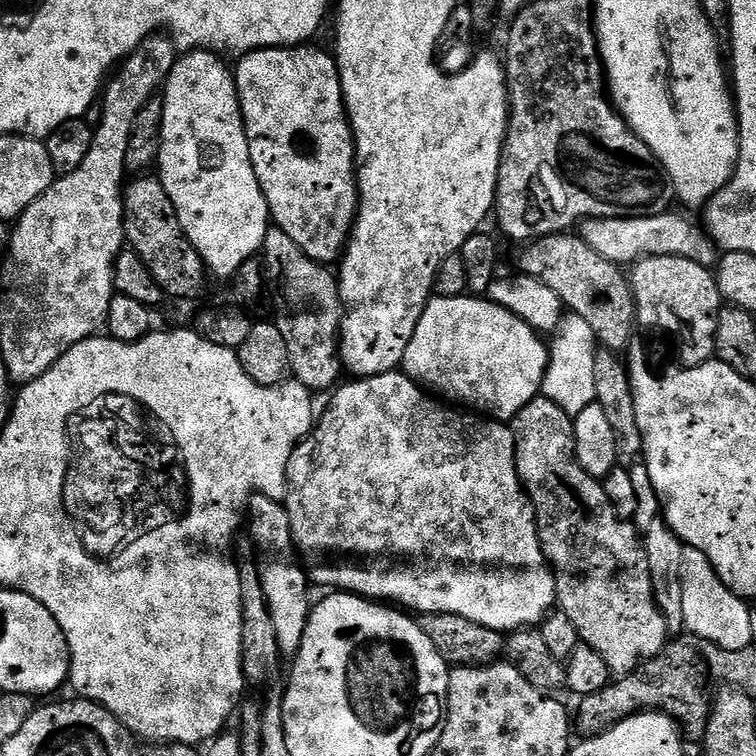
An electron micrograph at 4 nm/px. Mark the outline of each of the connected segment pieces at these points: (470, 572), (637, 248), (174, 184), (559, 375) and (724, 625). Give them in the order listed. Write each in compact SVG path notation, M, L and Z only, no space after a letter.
M400 370L383 372L377 376L352 378L349 381L349 384L341 383L331 393L332 405L325 410L321 420L319 417L318 427L314 432L316 453L311 456L310 453L301 451L293 455L292 461L288 464L286 507L290 518L292 542L306 565L311 583L328 588L324 590L351 592L365 598L383 598L401 609L411 610L416 614L426 612L458 614L462 618L470 618L470 622L478 622L490 630L505 634L517 632L519 628L540 625L544 617L557 607L556 574L544 556L536 529L536 515L516 469L516 439L511 427L499 420L485 418L483 415L473 414L471 411L441 402Z
M669 210L657 216L627 216L626 218L598 218L586 220L579 225L578 234L590 246L598 250L602 258L621 266L631 266L648 256L677 256L690 258L698 266L715 269L718 263L718 249L707 231L699 223L691 224L684 216L675 216Z
M186 52L177 59L164 81L162 99L164 117L160 135L158 178L174 202L180 228L202 258L205 268L213 277L236 275L242 262L253 259L263 249L270 227L268 203L260 189L254 166L250 162L250 146L244 129L236 78L215 52Z
M568 312L561 316L550 340L548 353L548 369L540 391L554 406L562 406L562 410L571 413L586 410L586 406L595 401L594 394L594 358L598 351L596 332L578 314Z
M685 547L682 554L682 614L684 627L691 635L731 652L751 648L754 638L750 634L748 609L749 605L718 578L716 567L702 550Z

